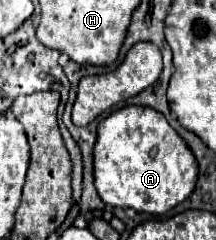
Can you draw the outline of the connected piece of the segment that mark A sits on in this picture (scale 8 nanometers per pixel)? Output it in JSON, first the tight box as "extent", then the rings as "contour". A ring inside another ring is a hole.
{"extent":[93,105,197,215],"contour":[[[129,105],[113,111],[99,123],[93,175],[95,189],[105,205],[161,215],[191,195],[197,183],[197,161],[159,111]]]}

